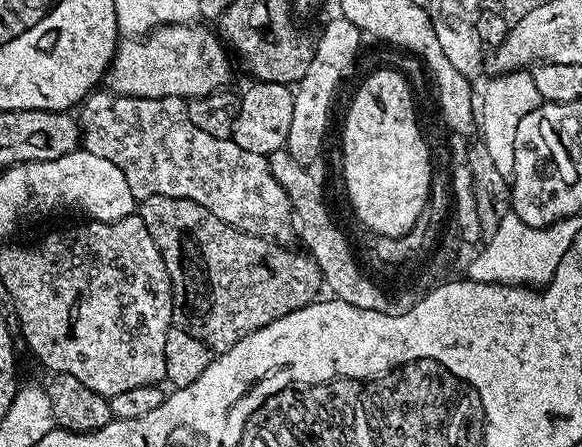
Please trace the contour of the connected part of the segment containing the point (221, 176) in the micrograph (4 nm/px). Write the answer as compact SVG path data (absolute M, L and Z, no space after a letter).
M100 92L89 93L78 113L82 147L110 159L126 175L126 183L130 183L130 191L137 199L150 195L190 199L242 233L265 237L278 245L293 244L298 226L291 201L271 173L265 154L242 151L229 138L198 131L188 118L185 98L146 99Z

